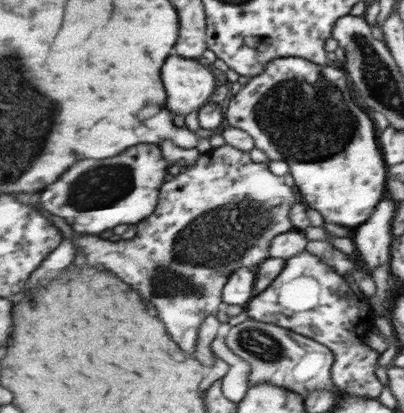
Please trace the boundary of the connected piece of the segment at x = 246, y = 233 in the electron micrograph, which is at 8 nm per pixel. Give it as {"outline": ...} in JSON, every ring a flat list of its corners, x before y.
{"outline":[[223,144,220,147,209,150,204,154,199,154,197,160,191,165,191,167,186,168,182,173,178,173,170,178,169,181,166,181,164,185,161,185,160,193,157,197,157,205,153,209,153,214,149,217,145,217,144,220,136,223,136,235,135,237,127,240,118,241,105,241,105,239,99,239,99,237,83,237,83,235,73,235,77,237,75,243,83,249,79,251,77,259,72,261,72,267,83,267,83,265,93,265,93,263,103,263,107,265,107,269,119,273,119,277,123,277,123,281,131,283,137,293,141,293,141,297,145,297,145,301,149,301,151,305,155,305,157,309,157,317,161,317,161,321,165,321,165,329,169,329,169,333,173,333,173,341,177,341,177,345,181,345,181,351,193,355,195,353,195,341,197,341,197,329,201,325,201,319,209,317,209,315,215,315,217,307,223,297,221,293,221,287,225,285,225,281,228,281,229,273,239,269,239,267,251,267,255,268,255,265,259,265,263,260,269,257,269,243,275,235,279,233,285,233,287,231,293,231,295,229,288,218,288,211,290,207,295,203,295,193,291,187,287,187,285,183,279,181,279,176,271,175,267,171,267,164,264,162,261,163,251,163,249,161,249,155,243,150,235,149,233,146]]}

